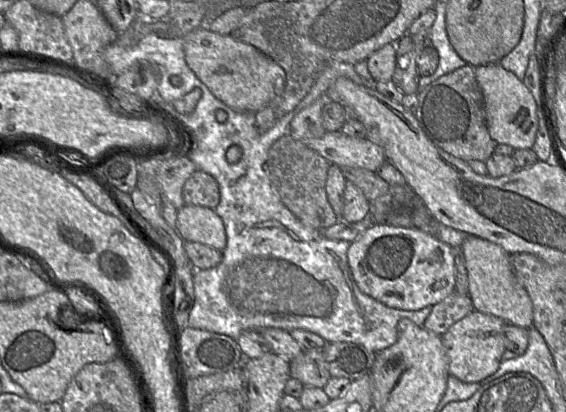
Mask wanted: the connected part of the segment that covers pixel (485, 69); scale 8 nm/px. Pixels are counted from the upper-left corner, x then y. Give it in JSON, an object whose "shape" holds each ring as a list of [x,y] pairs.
{"shape":[[[499,64],[480,65],[475,77],[482,91],[486,125],[491,138],[498,144],[516,149],[532,149],[539,127],[537,104],[523,80]]]}

